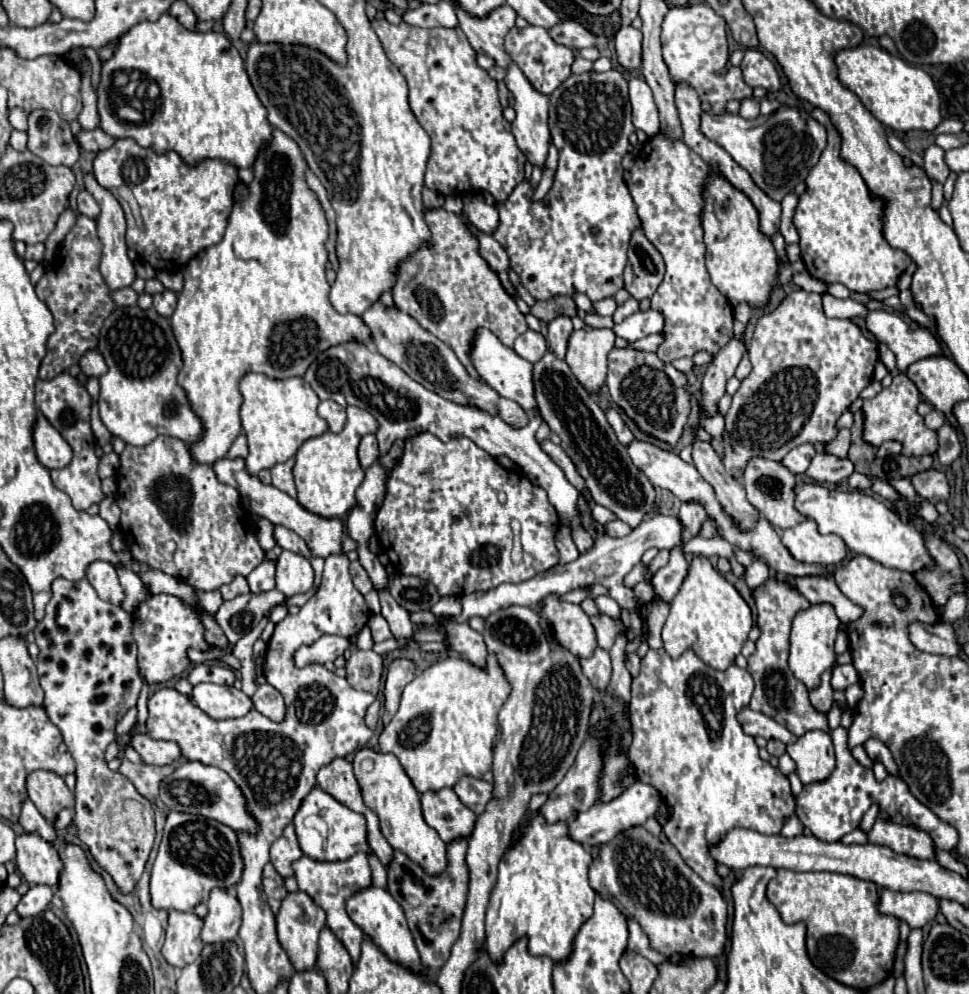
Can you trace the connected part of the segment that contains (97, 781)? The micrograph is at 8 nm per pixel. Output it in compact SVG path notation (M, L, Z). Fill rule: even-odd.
M55 579L53 597L47 605L47 613L33 631L35 643L41 651L37 659L37 671L41 687L45 691L45 711L47 717L59 727L67 751L73 755L77 765L75 817L73 817L77 837L81 845L89 851L89 855L99 863L99 867L111 875L119 893L123 895L135 891L155 841L155 821L153 821L155 811L151 801L139 795L125 775L111 771L105 761L105 749L111 741L115 741L115 725L131 707L135 707L143 685L137 671L137 645L131 631L133 619L119 605L111 605L99 599L99 595L95 593L95 589L87 579L77 583L67 579Z

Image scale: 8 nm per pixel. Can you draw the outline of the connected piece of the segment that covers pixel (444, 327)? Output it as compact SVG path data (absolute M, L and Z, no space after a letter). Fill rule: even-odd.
M433 209L425 213L425 221L431 229L433 247L419 249L399 267L399 277L393 287L395 307L411 315L423 329L447 343L465 369L479 379L469 359L477 329L489 329L505 347L513 347L515 339L527 331L525 317L515 299L503 289L499 277L479 255L477 239L469 233L461 215Z

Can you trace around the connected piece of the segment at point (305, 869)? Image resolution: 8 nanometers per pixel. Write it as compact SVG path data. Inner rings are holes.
M355 853L351 859L337 861L337 863L319 863L319 861L313 861L303 855L299 861L293 863L293 869L295 869L295 879L299 883L299 889L305 891L321 909L325 909L327 927L343 943L343 947L351 955L353 963L357 965L365 933L349 919L349 915L345 911L345 899L349 899L349 895L353 895L353 891L361 891L361 887L371 885L371 869L369 869L369 861L367 861L367 853Z

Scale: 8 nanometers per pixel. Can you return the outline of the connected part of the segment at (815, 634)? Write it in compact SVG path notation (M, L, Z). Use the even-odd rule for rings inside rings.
M823 603L823 605L811 605L809 609L797 613L795 621L793 621L793 629L791 629L791 655L789 655L789 667L795 675L797 681L801 681L807 691L813 691L821 685L821 675L833 667L837 655L835 655L835 639L837 639L837 631L839 631L841 621L837 619L835 611L831 605Z

